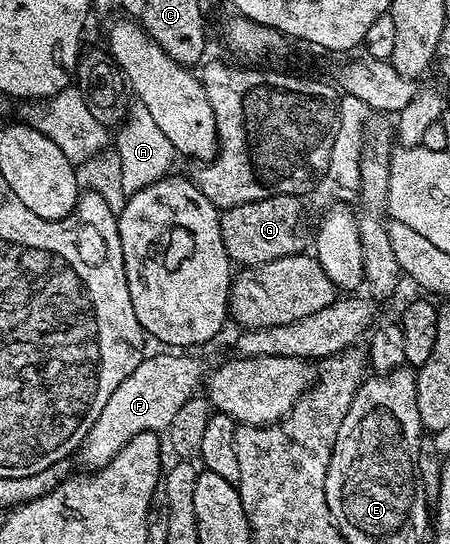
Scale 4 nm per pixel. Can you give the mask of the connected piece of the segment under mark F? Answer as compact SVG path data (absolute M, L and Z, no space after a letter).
M165 353L169 355L153 355L141 360L141 364L134 369L131 377L111 393L107 405L103 405L103 413L99 413L99 421L91 425L84 443L79 448L81 463L89 469L100 469L111 462L115 453L131 441L139 433L164 432L175 421L175 415L179 409L186 405L187 401L198 394L197 386L202 386L201 363L192 359L189 353Z

